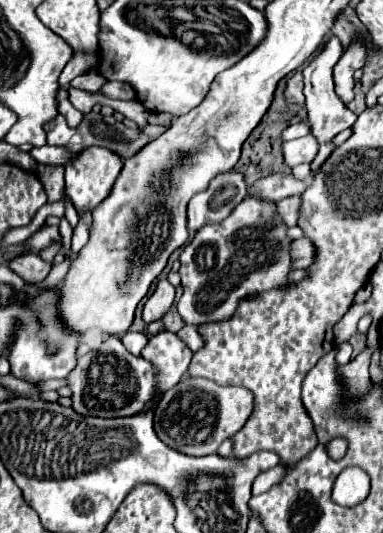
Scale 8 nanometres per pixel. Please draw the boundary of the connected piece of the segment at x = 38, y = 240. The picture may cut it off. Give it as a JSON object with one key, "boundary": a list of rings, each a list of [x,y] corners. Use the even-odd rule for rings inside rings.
{"boundary":[[[42,226],[38,232],[34,232],[30,238],[28,238],[28,244],[30,244],[30,252],[38,254],[42,248],[46,248],[50,242],[58,240],[60,242],[60,232],[58,232],[58,226]]]}

